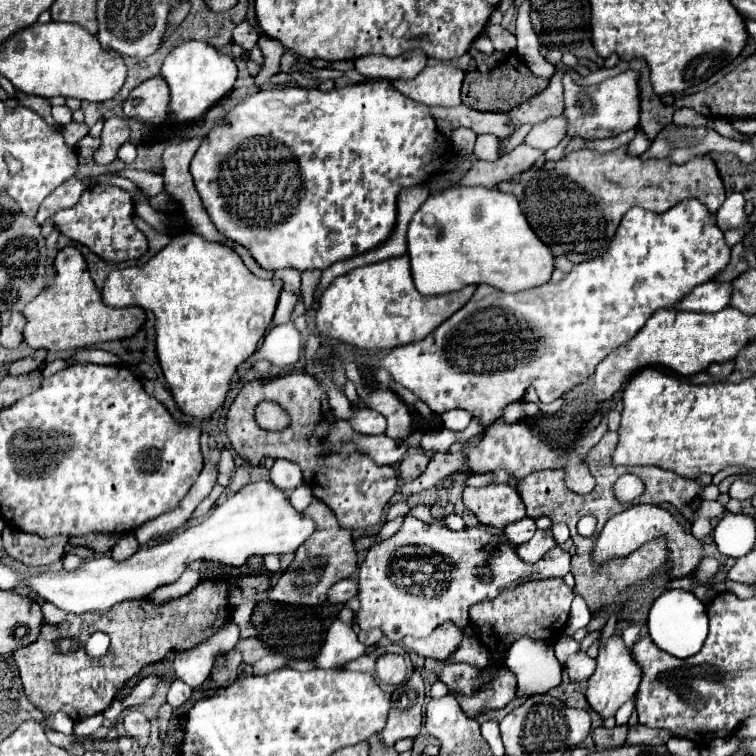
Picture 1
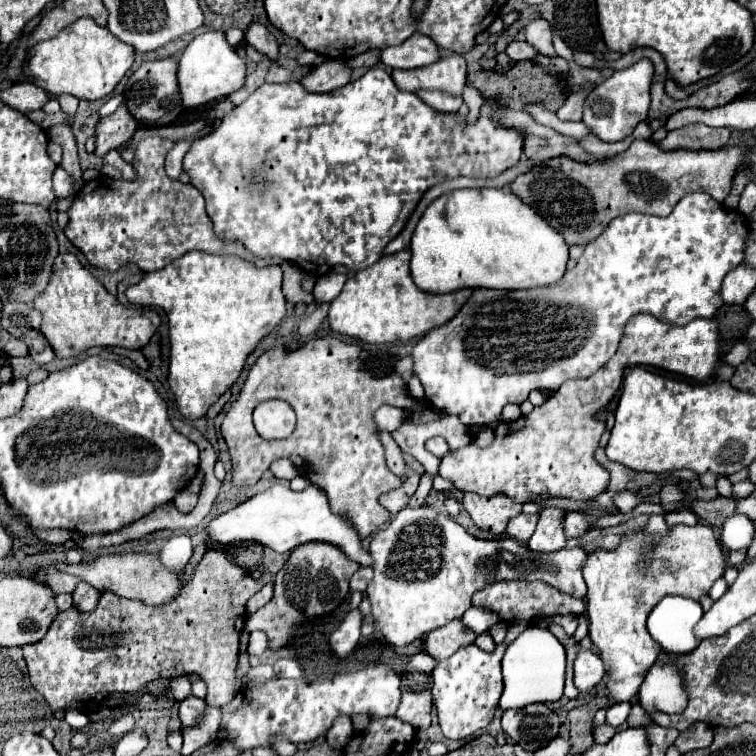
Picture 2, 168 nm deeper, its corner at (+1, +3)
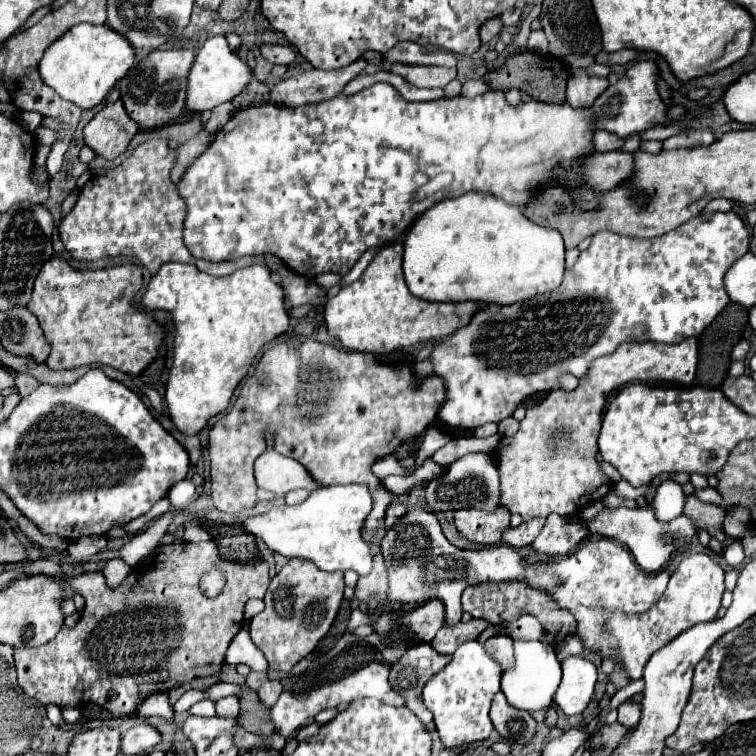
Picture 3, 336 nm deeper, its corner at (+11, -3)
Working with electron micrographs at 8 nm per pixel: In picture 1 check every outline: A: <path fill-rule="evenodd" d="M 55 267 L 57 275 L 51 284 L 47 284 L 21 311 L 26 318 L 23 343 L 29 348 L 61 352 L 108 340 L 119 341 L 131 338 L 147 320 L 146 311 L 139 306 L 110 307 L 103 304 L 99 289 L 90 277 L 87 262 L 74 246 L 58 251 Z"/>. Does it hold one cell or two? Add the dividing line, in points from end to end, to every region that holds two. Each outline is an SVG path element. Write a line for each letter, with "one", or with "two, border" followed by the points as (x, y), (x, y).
A: one

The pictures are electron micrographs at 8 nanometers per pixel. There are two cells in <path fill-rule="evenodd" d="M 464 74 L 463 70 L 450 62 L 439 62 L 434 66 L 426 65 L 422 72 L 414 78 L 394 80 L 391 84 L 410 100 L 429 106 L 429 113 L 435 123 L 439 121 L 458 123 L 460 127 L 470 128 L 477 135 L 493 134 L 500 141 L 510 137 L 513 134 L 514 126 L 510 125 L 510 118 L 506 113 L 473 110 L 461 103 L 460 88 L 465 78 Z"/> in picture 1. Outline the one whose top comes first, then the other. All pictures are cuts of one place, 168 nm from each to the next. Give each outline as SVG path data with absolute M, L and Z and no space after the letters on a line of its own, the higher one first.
M439 62L436 65L426 65L425 68L414 78L404 80L394 80L391 84L395 86L401 94L424 104L425 106L455 107L461 104L460 88L464 81L465 72L450 62Z
M462 103L455 107L429 107L435 123L447 121L458 123L460 127L470 128L477 135L493 134L501 140L513 134L514 126L510 125L510 118L506 113L473 110Z

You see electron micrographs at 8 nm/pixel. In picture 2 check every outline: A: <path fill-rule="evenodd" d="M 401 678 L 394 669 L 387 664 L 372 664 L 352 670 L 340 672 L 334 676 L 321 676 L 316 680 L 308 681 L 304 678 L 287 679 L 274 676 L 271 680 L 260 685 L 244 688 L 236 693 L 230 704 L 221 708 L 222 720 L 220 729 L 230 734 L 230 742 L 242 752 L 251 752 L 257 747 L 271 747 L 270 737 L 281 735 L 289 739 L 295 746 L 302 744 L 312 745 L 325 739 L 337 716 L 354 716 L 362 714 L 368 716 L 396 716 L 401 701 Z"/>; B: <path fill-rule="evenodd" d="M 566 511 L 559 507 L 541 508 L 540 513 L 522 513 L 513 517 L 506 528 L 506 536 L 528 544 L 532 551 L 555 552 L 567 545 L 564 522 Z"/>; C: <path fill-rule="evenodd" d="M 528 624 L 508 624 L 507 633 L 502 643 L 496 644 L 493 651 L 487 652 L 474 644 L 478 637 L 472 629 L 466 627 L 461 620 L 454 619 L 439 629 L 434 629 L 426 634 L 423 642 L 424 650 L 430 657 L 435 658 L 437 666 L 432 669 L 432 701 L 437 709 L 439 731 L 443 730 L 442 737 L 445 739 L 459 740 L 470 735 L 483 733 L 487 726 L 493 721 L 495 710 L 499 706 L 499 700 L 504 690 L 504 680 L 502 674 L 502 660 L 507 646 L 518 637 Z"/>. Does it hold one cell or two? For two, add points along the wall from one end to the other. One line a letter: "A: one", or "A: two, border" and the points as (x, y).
A: one
B: two, border (540, 513), (534, 528), (528, 543)
C: two, border (473, 643), (464, 645), (437, 662)

